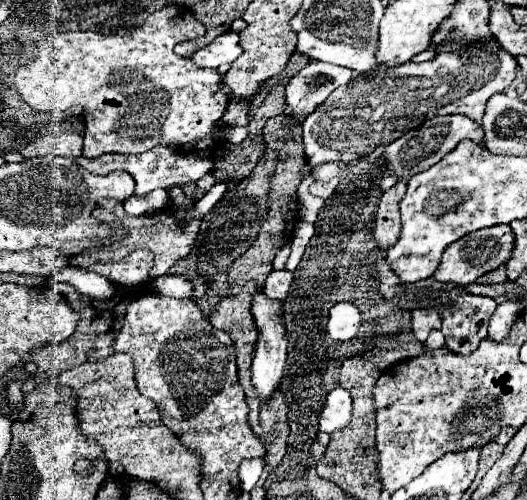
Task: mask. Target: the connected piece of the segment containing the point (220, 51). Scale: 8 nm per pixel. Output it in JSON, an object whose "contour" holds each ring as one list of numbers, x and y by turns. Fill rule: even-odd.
{"contour":[[229,31,213,39,207,47,199,49,191,59,199,67,219,67,223,63,233,63,241,55,241,45,239,45,239,35]]}

